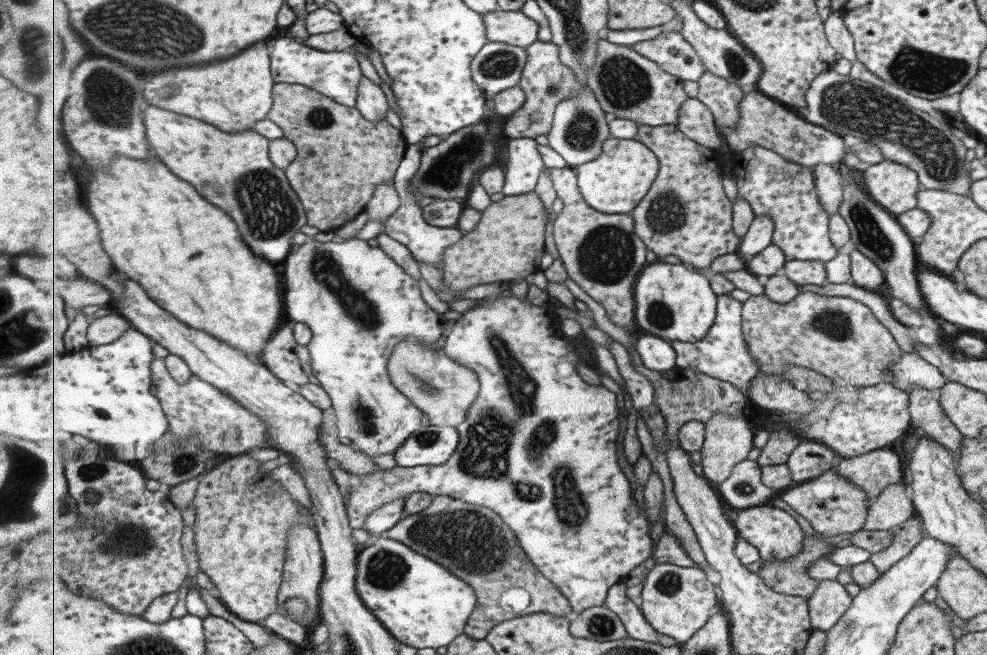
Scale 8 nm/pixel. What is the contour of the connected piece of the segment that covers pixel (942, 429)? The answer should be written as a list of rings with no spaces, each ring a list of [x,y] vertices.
[[[914,386],[907,394],[912,425],[922,428],[925,434],[943,447],[951,449],[958,457],[962,434],[943,414],[938,403],[937,390],[925,390]]]

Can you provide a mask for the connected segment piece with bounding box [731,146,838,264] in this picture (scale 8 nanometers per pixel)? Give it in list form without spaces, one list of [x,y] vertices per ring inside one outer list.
[[[763,146],[733,151],[732,156],[738,160],[738,162],[731,162],[731,168],[735,170],[737,195],[742,196],[751,204],[755,215],[768,214],[773,219],[775,223],[774,244],[785,252],[787,260],[812,260],[825,264],[838,254],[837,248],[830,241],[829,214],[819,204],[812,167],[786,159],[778,152]]]

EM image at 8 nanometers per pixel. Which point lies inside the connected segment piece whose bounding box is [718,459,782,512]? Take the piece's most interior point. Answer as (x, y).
(744, 489)

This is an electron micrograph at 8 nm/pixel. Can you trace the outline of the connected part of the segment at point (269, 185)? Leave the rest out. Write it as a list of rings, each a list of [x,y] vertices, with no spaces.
[[[149,105],[145,109],[146,138],[152,146],[153,152],[179,178],[194,184],[194,187],[215,206],[222,208],[234,218],[242,232],[243,238],[250,244],[255,254],[265,257],[271,262],[285,263],[289,253],[294,248],[293,236],[308,224],[306,208],[298,193],[291,186],[285,169],[275,166],[270,157],[270,141],[259,132],[221,132],[219,128],[211,126],[207,121]]]

